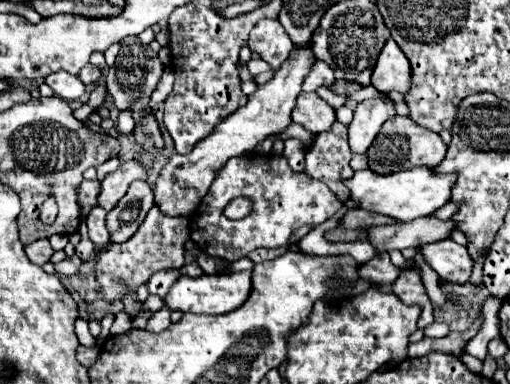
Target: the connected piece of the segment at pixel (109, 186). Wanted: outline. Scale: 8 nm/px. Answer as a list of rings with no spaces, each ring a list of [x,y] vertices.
[[[127,160],[123,162],[113,174],[109,174],[103,180],[103,188],[99,194],[99,206],[105,208],[107,212],[111,212],[115,208],[115,204],[125,196],[129,184],[133,180],[137,180],[137,176],[149,176],[147,168],[143,168],[137,160]]]

